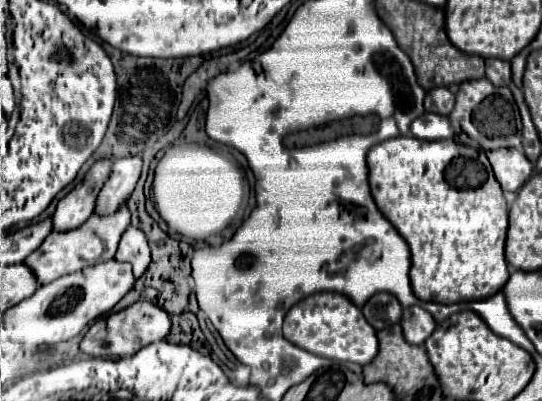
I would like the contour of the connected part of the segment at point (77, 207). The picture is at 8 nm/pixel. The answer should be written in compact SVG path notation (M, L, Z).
M111 158L97 160L85 174L85 178L67 196L59 200L57 210L53 214L55 230L73 230L89 218L89 214L95 210L95 202L101 188L109 180L111 166L113 166Z

